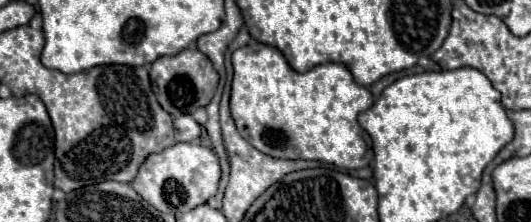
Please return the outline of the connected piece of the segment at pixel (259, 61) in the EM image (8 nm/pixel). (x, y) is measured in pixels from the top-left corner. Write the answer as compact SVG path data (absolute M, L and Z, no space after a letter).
M255 39L233 53L233 83L231 83L231 115L237 131L257 151L273 159L311 159L333 163L343 169L361 169L371 163L365 159L369 143L365 131L357 123L357 115L373 105L373 95L367 87L353 81L351 71L341 63L317 65L307 73L297 73L273 45Z

